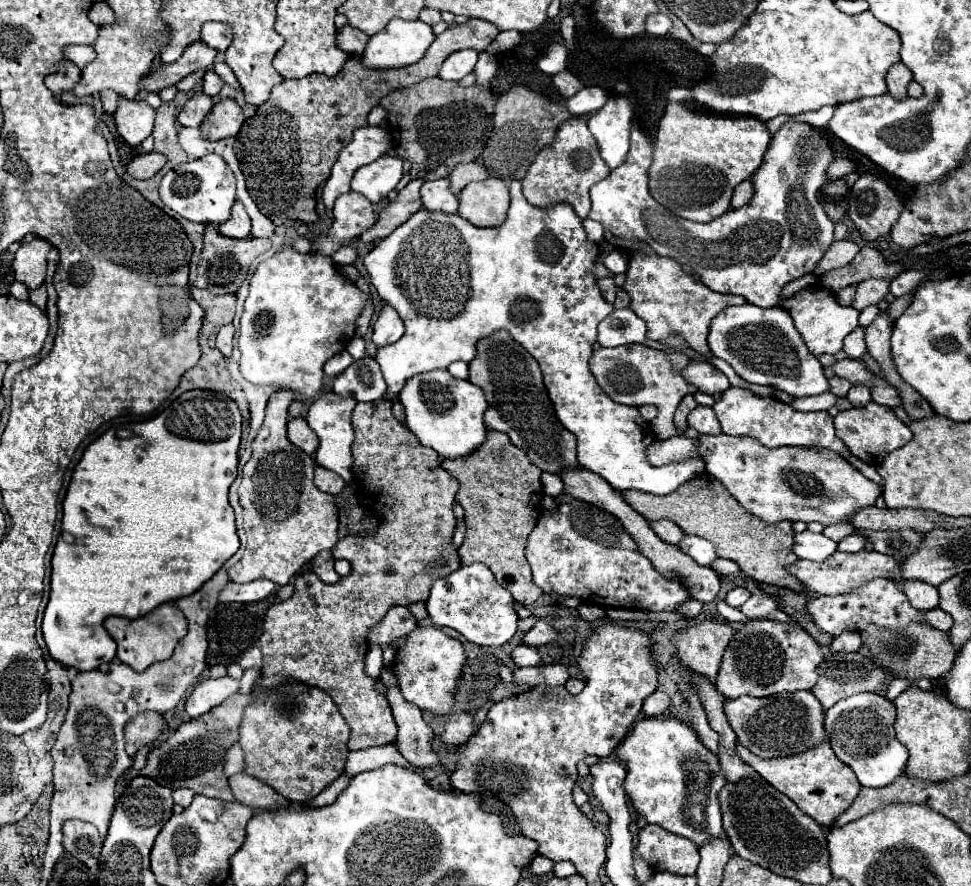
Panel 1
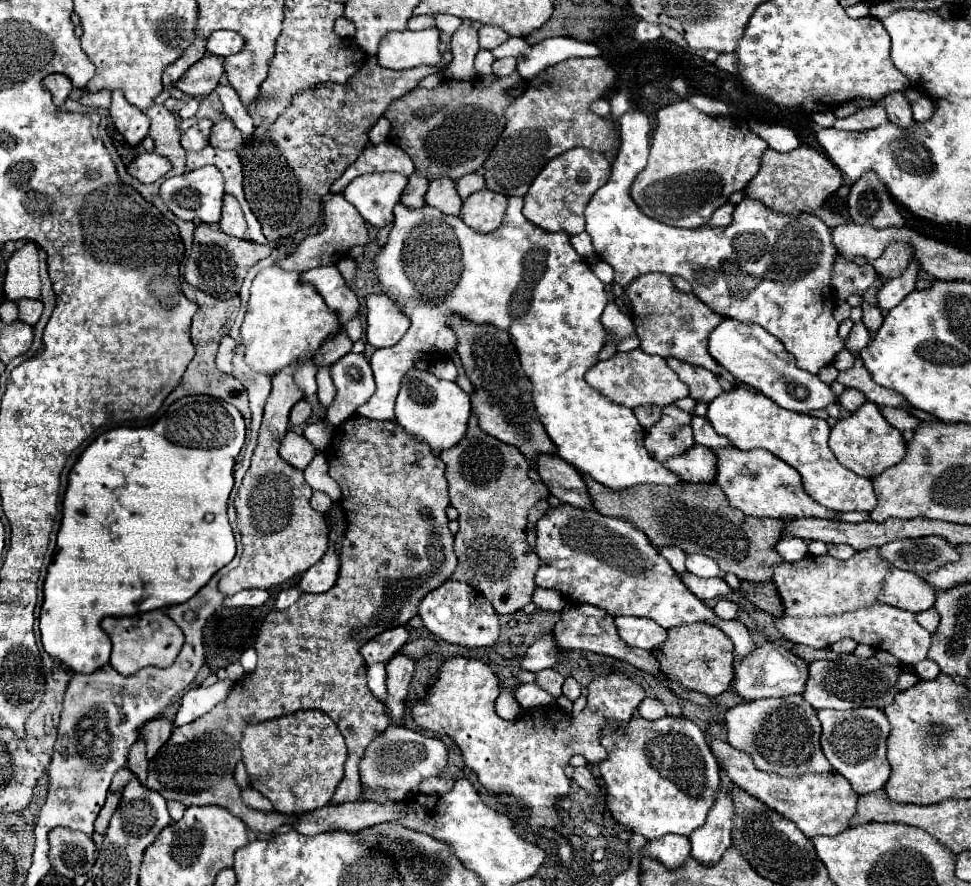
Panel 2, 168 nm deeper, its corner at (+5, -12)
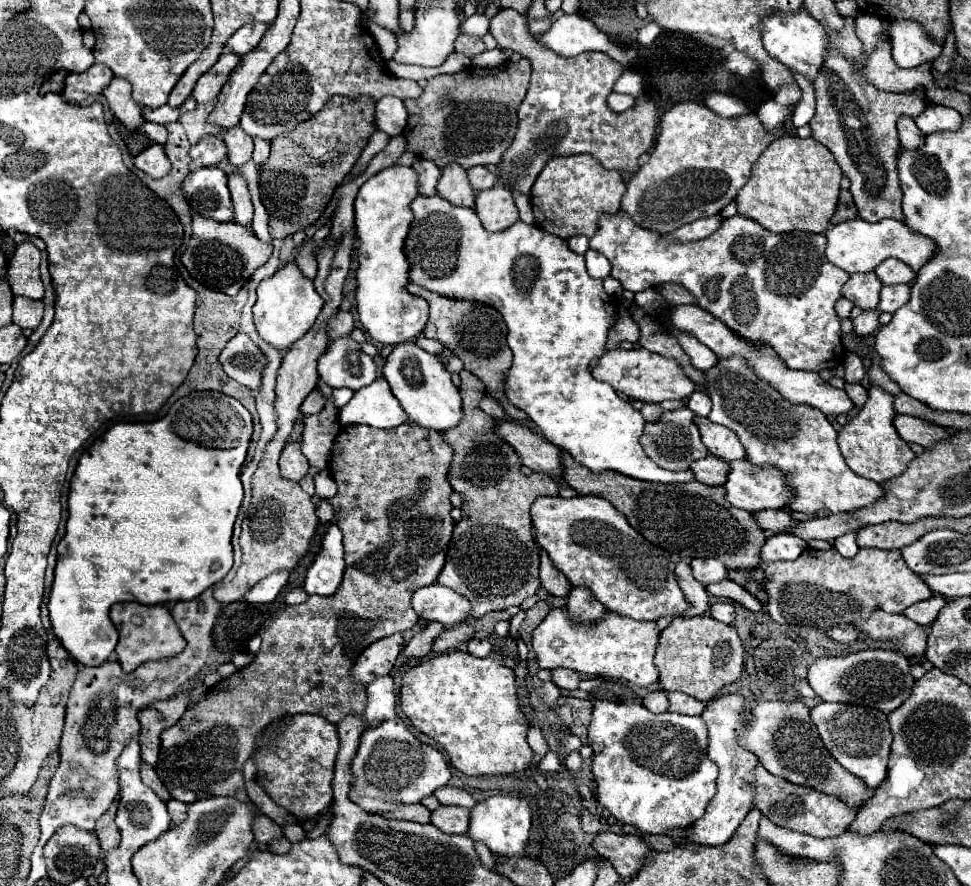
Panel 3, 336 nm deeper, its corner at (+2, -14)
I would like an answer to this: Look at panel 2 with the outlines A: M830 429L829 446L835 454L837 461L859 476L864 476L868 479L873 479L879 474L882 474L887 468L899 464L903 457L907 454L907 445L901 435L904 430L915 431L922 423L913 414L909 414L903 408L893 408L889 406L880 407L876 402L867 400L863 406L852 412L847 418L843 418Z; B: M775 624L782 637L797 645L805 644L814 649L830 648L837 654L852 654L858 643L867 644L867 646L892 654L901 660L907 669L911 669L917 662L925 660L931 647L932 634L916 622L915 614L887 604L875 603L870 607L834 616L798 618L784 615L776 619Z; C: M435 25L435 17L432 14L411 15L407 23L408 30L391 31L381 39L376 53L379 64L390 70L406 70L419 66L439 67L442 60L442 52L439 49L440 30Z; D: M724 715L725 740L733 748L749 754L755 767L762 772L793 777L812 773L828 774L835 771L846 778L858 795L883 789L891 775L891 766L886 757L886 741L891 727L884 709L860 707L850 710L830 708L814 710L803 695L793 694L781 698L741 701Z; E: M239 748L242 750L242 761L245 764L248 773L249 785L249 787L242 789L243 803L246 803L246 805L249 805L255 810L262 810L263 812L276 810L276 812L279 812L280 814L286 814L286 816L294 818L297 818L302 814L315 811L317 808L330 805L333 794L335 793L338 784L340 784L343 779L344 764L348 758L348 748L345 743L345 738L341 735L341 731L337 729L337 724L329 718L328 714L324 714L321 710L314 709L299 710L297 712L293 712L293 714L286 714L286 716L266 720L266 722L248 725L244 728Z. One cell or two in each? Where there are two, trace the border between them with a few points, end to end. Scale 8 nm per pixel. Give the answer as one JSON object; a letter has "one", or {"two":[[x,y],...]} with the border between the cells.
{"A":{"two":[[880,407],[880,413],[902,432]]},"B":{"two":[[857,643],[850,637],[843,637],[835,641],[830,647]]},"C":{"two":[[434,26],[424,27],[419,30],[408,29]]},"D":{"two":[[816,710],[816,717],[821,727],[819,745],[833,770]]},"E":{"two":[[249,787],[260,792],[275,809]]}}

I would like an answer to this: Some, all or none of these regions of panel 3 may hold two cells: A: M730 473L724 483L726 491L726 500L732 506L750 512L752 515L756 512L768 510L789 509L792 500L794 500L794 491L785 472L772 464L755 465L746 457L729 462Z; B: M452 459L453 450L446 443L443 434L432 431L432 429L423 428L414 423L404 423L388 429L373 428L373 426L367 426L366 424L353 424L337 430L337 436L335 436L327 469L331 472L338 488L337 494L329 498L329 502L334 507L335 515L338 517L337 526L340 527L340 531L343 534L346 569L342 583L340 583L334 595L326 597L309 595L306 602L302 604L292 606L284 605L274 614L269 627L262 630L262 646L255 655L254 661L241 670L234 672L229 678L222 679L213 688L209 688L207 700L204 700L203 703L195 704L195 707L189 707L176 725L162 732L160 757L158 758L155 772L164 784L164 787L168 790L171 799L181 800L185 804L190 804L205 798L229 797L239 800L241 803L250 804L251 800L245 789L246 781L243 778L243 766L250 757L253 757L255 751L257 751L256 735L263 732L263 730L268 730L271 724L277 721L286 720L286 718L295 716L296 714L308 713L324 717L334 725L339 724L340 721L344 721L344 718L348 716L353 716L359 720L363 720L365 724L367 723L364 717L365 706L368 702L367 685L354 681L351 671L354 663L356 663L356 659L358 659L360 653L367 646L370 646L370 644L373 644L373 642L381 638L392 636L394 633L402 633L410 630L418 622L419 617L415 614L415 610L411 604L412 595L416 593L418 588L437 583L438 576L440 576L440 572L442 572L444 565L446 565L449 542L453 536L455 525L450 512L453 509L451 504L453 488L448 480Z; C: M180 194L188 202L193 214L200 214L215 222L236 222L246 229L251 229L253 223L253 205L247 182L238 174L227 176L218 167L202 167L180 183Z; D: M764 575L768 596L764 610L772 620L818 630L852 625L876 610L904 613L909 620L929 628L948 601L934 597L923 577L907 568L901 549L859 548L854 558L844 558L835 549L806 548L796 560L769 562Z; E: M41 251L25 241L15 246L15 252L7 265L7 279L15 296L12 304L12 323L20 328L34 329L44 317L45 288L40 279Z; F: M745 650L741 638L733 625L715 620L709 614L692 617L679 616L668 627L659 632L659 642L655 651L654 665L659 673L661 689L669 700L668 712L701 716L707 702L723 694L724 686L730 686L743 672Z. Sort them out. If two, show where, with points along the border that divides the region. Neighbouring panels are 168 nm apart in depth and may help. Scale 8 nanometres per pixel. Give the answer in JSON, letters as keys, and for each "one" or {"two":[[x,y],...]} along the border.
{"A":"one","B":"one","C":{"two":[[227,176],[226,184],[231,201],[233,220]]},"D":{"two":[[933,597],[913,603],[902,612]]},"E":{"two":[[15,297],[23,295],[42,300]]},"F":{"two":[[662,690],[664,688],[682,691],[705,703]]}}

